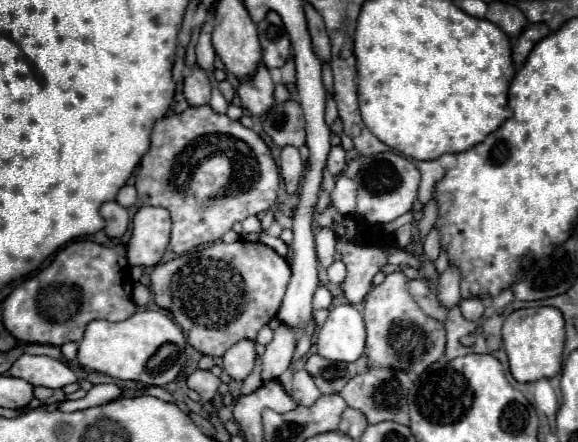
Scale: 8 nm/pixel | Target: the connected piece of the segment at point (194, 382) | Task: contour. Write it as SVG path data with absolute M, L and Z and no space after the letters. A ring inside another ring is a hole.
M198 369L188 377L188 387L196 391L202 401L212 401L214 395L218 393L218 385L220 385L220 379L210 371Z

